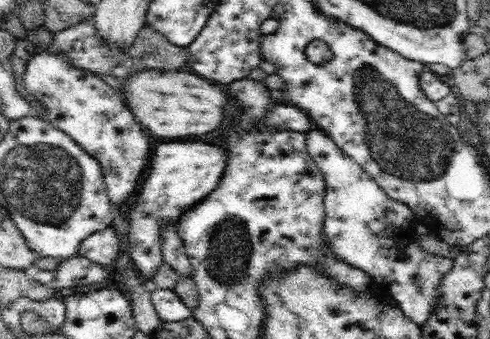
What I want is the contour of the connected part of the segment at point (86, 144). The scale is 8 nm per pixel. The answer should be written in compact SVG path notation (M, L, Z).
M59 52L31 55L23 83L45 108L48 121L57 130L67 133L100 164L110 201L118 207L125 203L131 205L150 165L153 150L142 124L123 102L119 91L92 71L75 67Z

